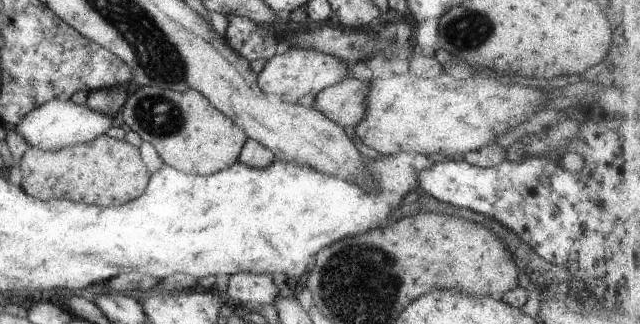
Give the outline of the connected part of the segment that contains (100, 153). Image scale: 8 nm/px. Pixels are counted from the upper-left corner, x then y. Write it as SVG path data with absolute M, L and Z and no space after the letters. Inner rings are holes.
M103 134L97 136L93 141L67 146L66 148L45 151L29 146L18 164L21 169L21 189L34 198L47 201L51 199L65 198L74 202L95 203L101 207L111 207L111 205L125 205L137 199L144 193L148 181L152 176L147 170L141 156L139 148L124 140L118 140Z

